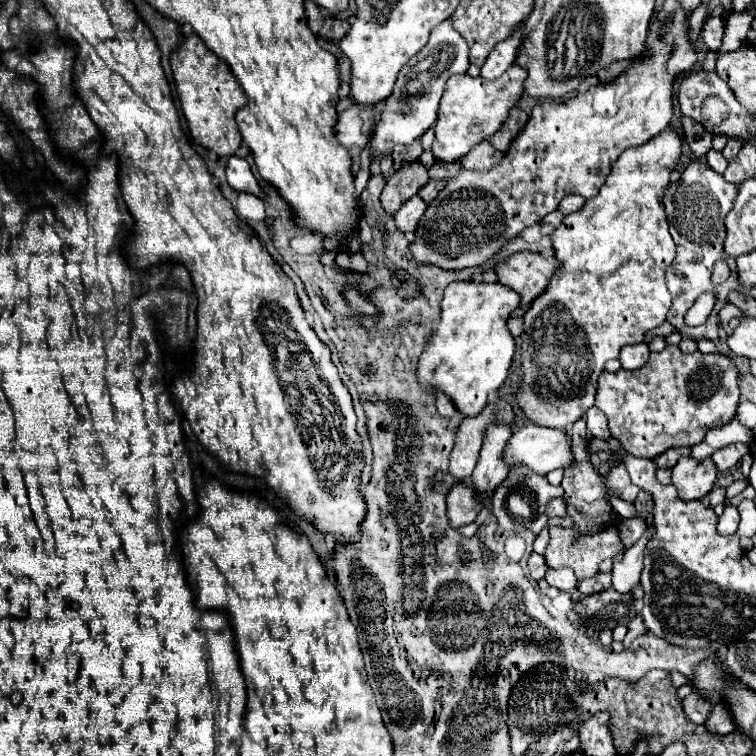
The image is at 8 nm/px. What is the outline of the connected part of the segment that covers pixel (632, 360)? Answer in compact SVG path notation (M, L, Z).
M639 342L639 344L629 344L629 346L623 346L621 348L621 366L627 368L627 370L635 370L635 368L641 368L649 358L649 346Z

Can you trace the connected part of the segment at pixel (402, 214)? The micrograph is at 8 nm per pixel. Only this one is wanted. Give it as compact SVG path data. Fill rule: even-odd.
M413 196L409 202L405 202L399 212L395 214L395 222L397 222L397 228L405 234L409 232L415 232L421 216L425 214L427 210L427 202L421 198L421 196Z

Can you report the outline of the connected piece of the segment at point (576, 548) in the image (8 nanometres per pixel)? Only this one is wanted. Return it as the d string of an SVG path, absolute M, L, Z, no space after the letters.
M613 522L605 524L605 528L601 532L587 534L587 536L581 536L573 528L557 528L557 526L551 526L549 528L549 534L551 534L551 540L549 540L549 546L545 550L547 564L551 568L563 568L563 566L567 566L567 568L571 568L575 572L575 576L579 580L595 576L599 562L603 562L607 558L613 558L615 554L619 554L619 552L625 550L625 546L619 540L617 524L613 524Z

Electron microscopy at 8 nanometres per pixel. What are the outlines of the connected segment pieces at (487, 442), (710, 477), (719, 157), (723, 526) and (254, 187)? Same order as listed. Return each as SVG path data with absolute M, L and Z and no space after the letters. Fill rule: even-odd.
M489 424L485 432L481 458L471 476L481 500L489 498L497 484L501 484L501 480L505 480L505 476L509 474L509 464L503 460L503 450L513 434L511 428L513 424Z
M691 456L681 458L673 468L673 486L677 488L681 500L699 500L713 488L717 478L717 468L711 458L695 460Z
M711 150L709 154L707 154L707 164L709 164L709 168L713 168L717 174L723 174L725 172L725 168L727 168L727 160L725 160L725 156L721 154L721 152L715 152L715 150Z
M725 506L723 516L719 516L717 528L723 534L735 534L737 532L737 526L739 526L739 510L735 506Z
M231 156L227 160L227 182L237 192L249 192L249 194L255 194L259 198L263 196L255 176L251 174L251 168L249 168L247 160L243 160L243 158Z

